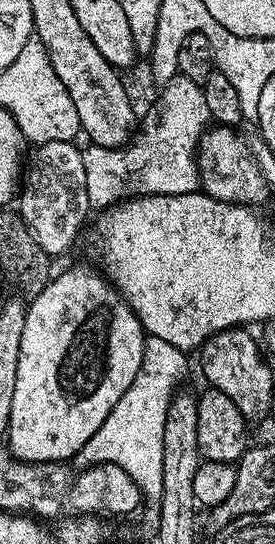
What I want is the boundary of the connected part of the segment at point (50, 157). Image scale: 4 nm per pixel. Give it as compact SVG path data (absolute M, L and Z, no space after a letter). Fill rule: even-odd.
M74 140L37 145L16 197L22 221L36 238L40 250L52 258L64 255L73 246L86 224L86 215L92 212L88 202L88 178L84 178L83 149L76 145Z

